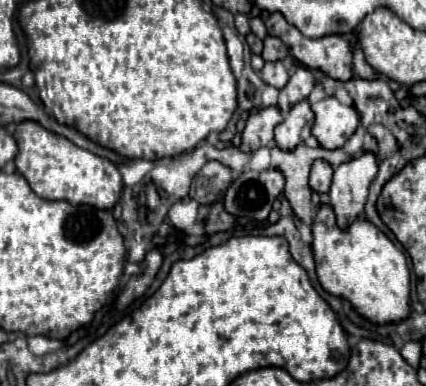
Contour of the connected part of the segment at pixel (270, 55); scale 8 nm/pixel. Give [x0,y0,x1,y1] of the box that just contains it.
[262,37,288,61]

